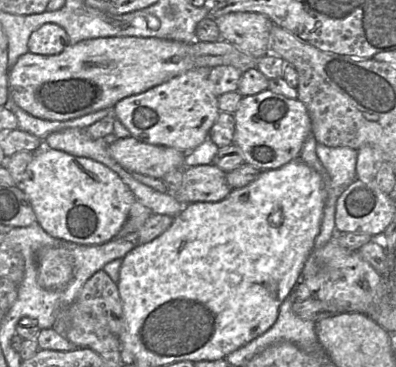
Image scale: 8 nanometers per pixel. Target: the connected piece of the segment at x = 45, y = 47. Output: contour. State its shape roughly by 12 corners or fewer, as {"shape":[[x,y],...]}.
{"shape":[[45,23],[28,40],[28,51],[60,54],[69,45],[66,31]]}

